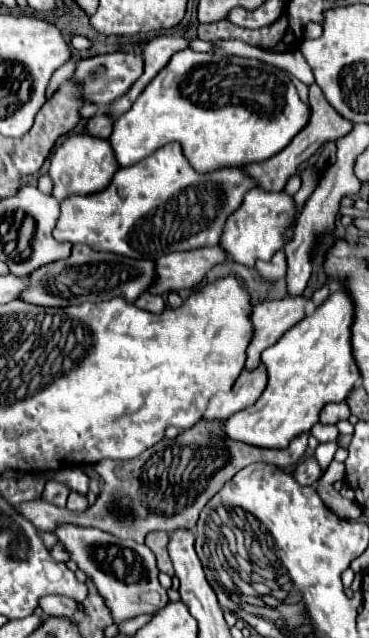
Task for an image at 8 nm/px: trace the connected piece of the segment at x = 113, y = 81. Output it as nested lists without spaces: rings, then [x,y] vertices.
[[[115,51],[115,53],[97,55],[97,57],[79,61],[73,79],[79,79],[85,83],[83,85],[85,101],[93,101],[97,105],[109,105],[121,95],[125,95],[131,89],[131,85],[141,77],[141,73],[143,73],[143,57],[139,53]]]

